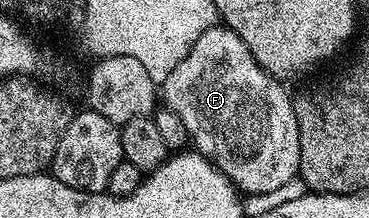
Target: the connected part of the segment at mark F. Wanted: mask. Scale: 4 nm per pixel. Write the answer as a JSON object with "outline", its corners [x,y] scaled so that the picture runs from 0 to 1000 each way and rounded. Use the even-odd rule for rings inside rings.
{"outline":[[[607,110],[561,128],[528,202],[474,294],[463,349],[442,385],[442,468],[496,550],[512,610],[512,651],[534,702],[553,711],[580,761],[631,830],[634,853],[664,890],[745,881],[767,844],[808,812],[810,569],[794,509],[794,450],[770,413],[764,381],[737,358],[680,257],[669,202]]]}

